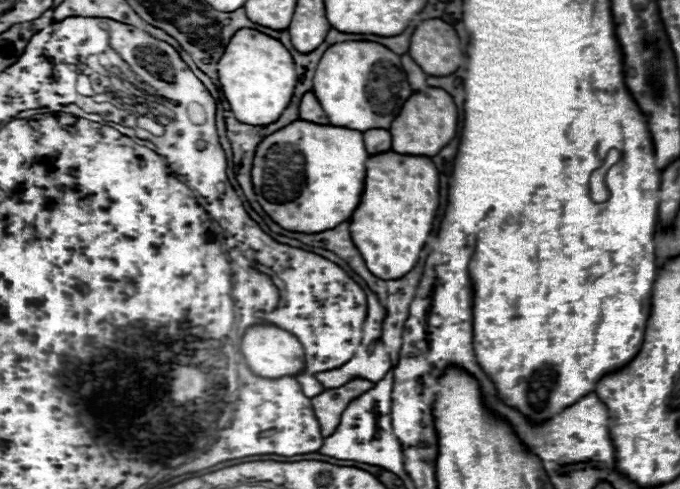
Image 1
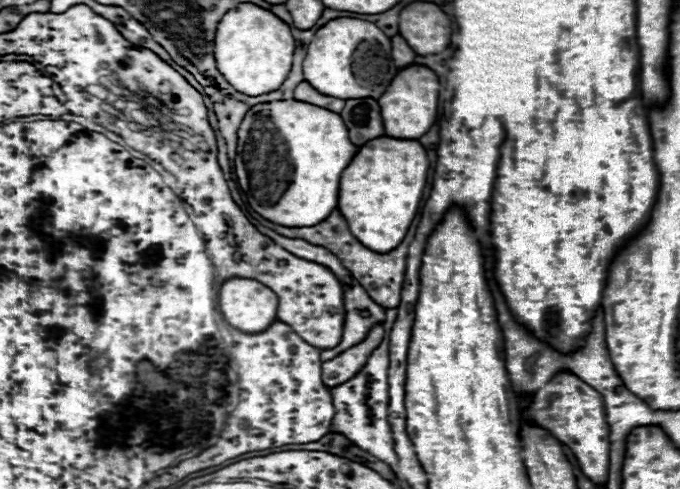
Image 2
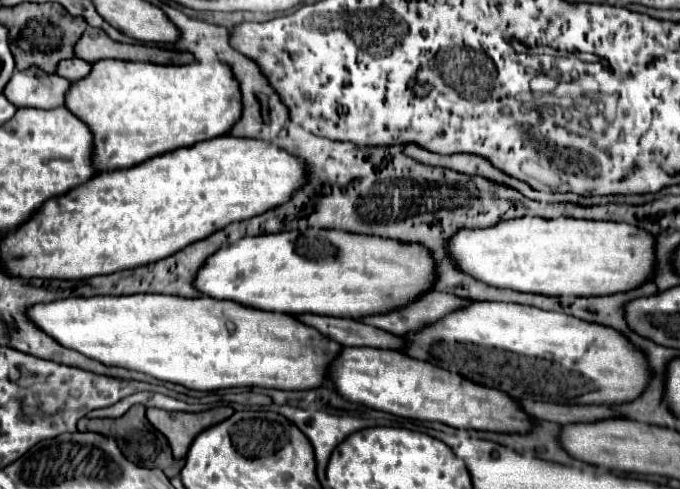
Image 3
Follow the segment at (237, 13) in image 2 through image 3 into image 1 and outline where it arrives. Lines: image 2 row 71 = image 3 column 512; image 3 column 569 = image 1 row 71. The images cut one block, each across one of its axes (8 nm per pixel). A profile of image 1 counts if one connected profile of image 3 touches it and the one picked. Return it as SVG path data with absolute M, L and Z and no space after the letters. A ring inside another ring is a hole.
M238 30L218 62L218 80L234 116L252 126L274 122L292 100L296 86L296 64L284 44L258 30Z

